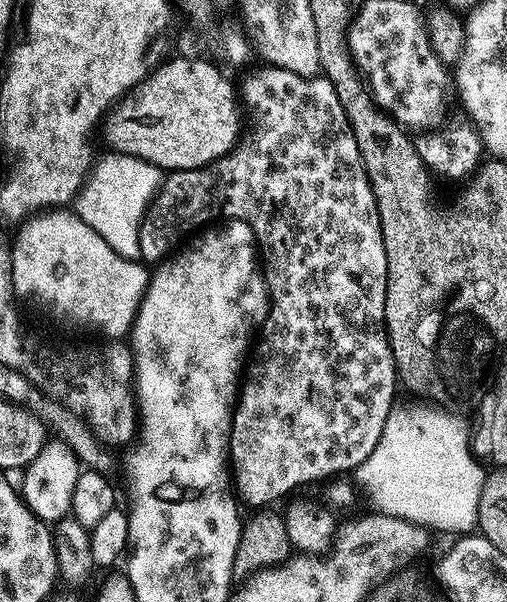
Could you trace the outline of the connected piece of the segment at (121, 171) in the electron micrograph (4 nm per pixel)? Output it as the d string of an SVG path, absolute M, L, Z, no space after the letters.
M125 152L106 155L96 159L90 176L73 201L73 208L85 223L105 238L105 242L109 242L109 246L113 246L113 250L122 256L135 258L139 256L139 227L151 197L159 191L161 169L140 156L130 156Z

